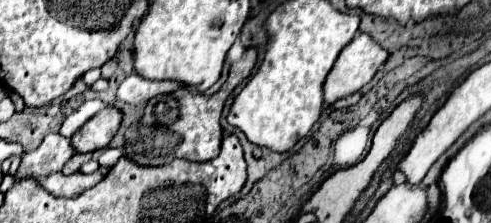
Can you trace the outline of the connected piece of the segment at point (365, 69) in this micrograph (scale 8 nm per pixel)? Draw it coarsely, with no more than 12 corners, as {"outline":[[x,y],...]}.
{"outline":[[359,33],[327,75],[325,103],[365,87],[389,59],[371,35]]}

